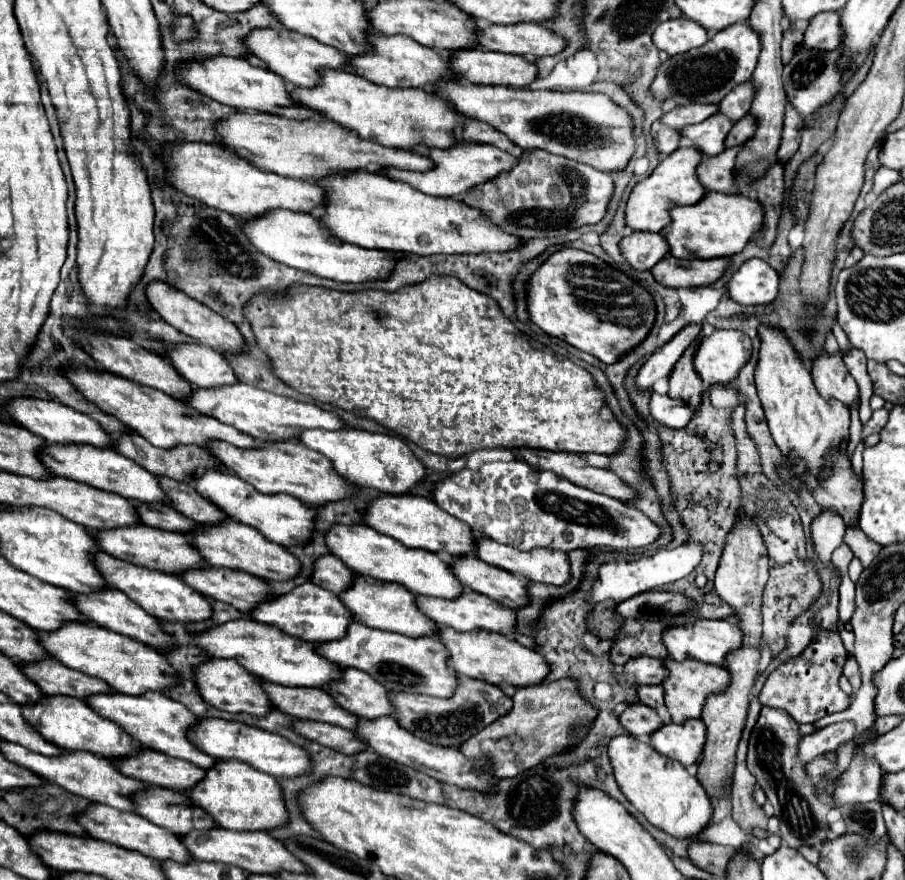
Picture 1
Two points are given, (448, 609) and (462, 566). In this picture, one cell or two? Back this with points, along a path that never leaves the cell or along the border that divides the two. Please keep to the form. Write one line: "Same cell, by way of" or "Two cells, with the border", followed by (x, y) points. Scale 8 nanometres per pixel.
Two cells, with the border (464, 589), (484, 594), (491, 598), (491, 600), (495, 600), (495, 602), (511, 608), (511, 610), (515, 610)

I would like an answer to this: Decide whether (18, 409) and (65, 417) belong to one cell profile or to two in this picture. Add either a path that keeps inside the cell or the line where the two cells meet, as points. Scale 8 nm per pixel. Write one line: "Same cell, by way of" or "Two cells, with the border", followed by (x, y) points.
Same cell, by way of (49, 417)

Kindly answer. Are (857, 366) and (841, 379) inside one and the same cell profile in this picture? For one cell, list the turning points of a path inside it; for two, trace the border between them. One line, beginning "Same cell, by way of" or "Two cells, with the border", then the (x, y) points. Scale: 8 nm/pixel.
Two cells, with the border (842, 353), (848, 371), (859, 387), (859, 402)

